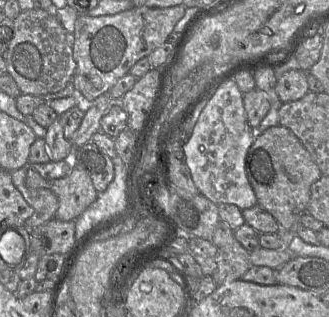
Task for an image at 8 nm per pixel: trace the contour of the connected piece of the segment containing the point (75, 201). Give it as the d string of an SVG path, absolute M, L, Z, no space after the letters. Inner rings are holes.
M73 168L67 176L52 180L29 170L25 177L25 185L30 189L51 190L59 202L54 218L61 221L75 221L98 195L90 176L81 168Z

